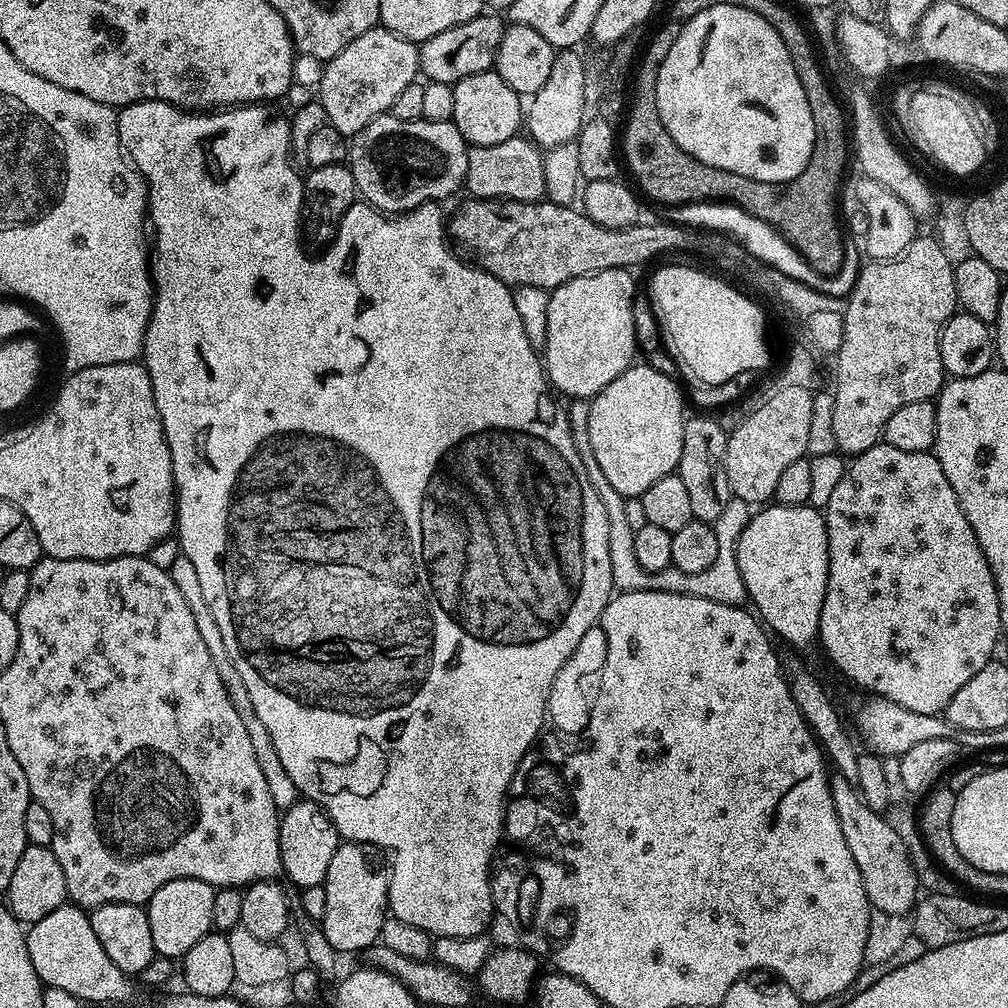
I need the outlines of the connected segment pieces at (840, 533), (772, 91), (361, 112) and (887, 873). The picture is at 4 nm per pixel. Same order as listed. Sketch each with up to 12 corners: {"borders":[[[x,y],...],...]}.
{"borders":[[[881,442],[823,513],[819,647],[943,713],[1002,635],[931,451]],[[730,2],[682,24],[658,114],[690,158],[784,184],[811,163],[790,50]],[[388,28],[323,65],[318,103],[356,136],[417,83],[420,49]],[[829,779],[836,824],[878,912],[907,917],[916,868],[859,787]]]}

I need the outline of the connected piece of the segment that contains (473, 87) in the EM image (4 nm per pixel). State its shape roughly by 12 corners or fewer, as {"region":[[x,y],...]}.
{"region":[[494,70],[454,85],[451,121],[472,146],[522,128],[522,100]]}

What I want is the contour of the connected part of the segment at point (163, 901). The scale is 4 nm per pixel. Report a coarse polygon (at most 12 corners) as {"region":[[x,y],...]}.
{"region":[[194,878],[148,899],[157,956],[182,958],[213,931],[214,890]]}

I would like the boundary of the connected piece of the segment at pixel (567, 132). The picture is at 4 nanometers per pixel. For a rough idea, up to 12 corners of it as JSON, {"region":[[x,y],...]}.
{"region":[[576,50],[557,51],[526,104],[526,132],[547,150],[584,125],[588,72]]}

